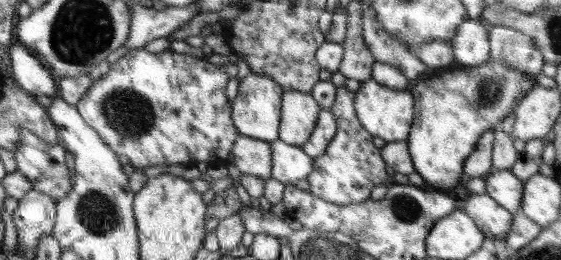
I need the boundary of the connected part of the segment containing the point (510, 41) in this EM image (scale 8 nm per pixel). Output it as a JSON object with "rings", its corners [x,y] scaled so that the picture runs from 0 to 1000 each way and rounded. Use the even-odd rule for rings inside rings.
{"rings":[[[897,96],[872,100],[870,119],[873,227],[911,250],[943,288],[964,277],[971,246],[948,142]]]}

